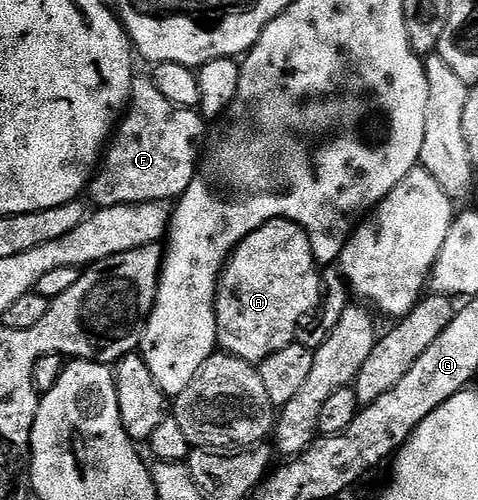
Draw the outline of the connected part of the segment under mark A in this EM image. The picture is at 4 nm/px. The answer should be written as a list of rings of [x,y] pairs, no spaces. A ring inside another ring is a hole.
[[[272,219],[234,248],[216,284],[216,341],[221,352],[259,365],[270,353],[295,343],[298,321],[308,318],[320,306],[322,271],[319,266],[316,268],[318,256],[312,251],[312,241],[293,219]]]

